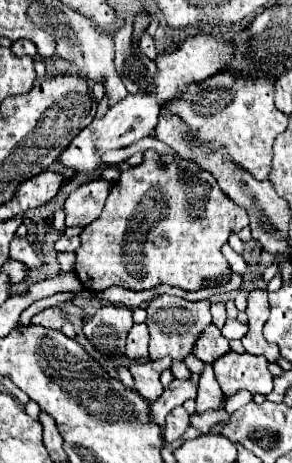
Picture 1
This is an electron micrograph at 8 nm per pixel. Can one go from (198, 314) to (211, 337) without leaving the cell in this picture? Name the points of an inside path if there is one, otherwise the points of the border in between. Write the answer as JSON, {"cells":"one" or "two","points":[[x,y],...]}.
{"cells":"two","points":[[193,352],[194,343],[196,343],[198,337],[201,336],[202,331],[204,331],[204,329],[208,325],[212,324]]}

